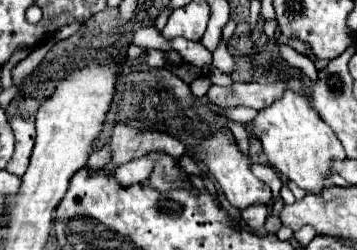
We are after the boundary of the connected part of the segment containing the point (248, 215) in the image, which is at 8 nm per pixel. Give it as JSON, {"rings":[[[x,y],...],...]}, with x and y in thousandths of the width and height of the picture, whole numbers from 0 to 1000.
{"rings":[[[737,816],[697,824],[697,832],[675,840],[675,872],[686,880],[686,896],[692,896],[703,920],[731,928],[737,904],[742,904],[742,880],[748,880],[748,824],[737,824]]]}

